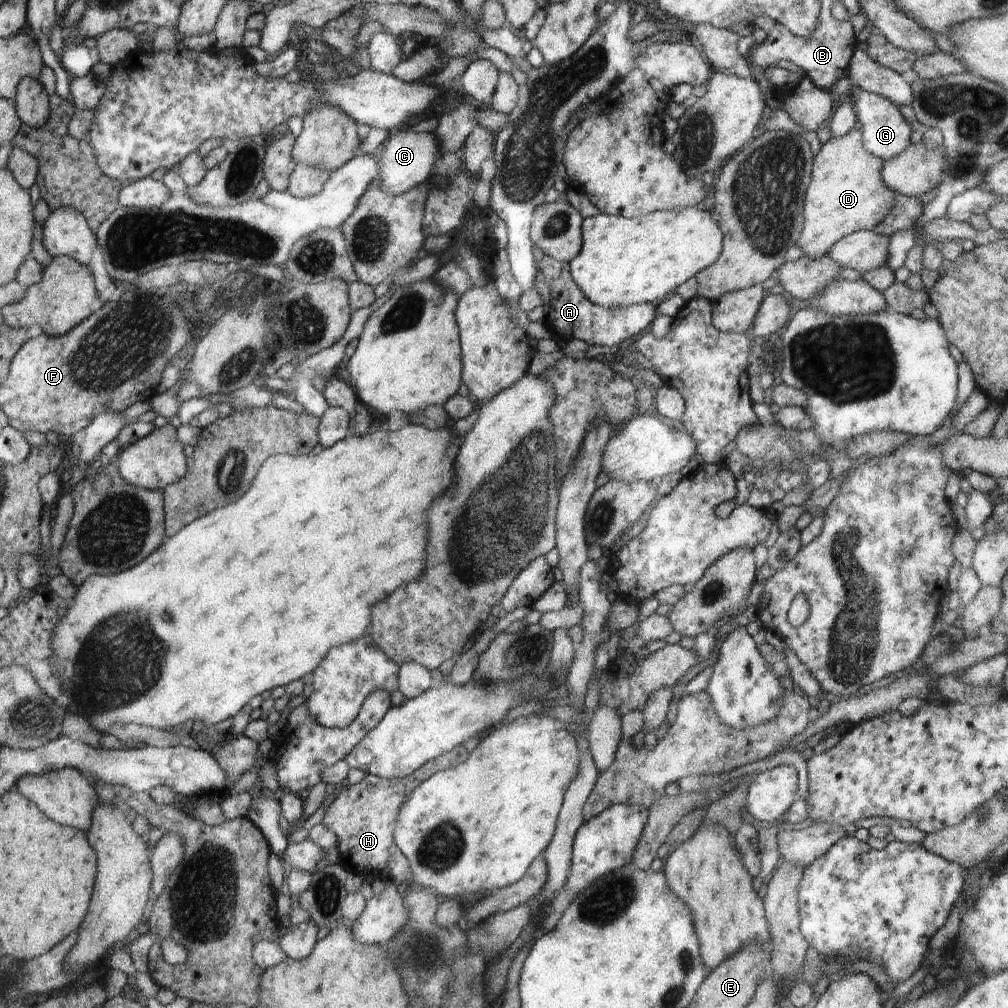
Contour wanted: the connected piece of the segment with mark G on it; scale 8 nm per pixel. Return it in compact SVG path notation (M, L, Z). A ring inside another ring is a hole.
M848 75L850 83L854 88L853 105L857 118L857 126L862 130L862 140L864 148L873 156L882 161L892 160L900 155L911 144L911 125L902 116L898 106L890 102L888 98L875 93L870 93L857 88L854 78Z

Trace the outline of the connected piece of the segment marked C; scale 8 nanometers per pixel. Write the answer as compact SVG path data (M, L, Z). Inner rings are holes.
M410 129L396 132L394 136L387 136L388 140L384 144L384 152L378 154L380 160L380 187L390 196L402 195L410 191L410 188L420 186L432 176L432 170L440 158L440 148L436 142L435 134L426 132L412 132Z

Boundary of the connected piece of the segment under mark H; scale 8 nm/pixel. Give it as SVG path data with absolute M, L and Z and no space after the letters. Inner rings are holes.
M459 745L445 755L422 764L422 767L411 776L381 778L374 774L367 774L362 782L342 790L336 796L336 800L330 804L322 823L337 838L337 846L333 851L336 859L341 860L342 868L348 873L360 874L364 878L369 876L374 880L381 879L398 884L405 882L412 887L409 860L400 853L393 840L396 818L401 811L402 802L412 794L414 788L420 786L432 774L447 767L458 766L467 759L469 759L469 753L463 745Z

